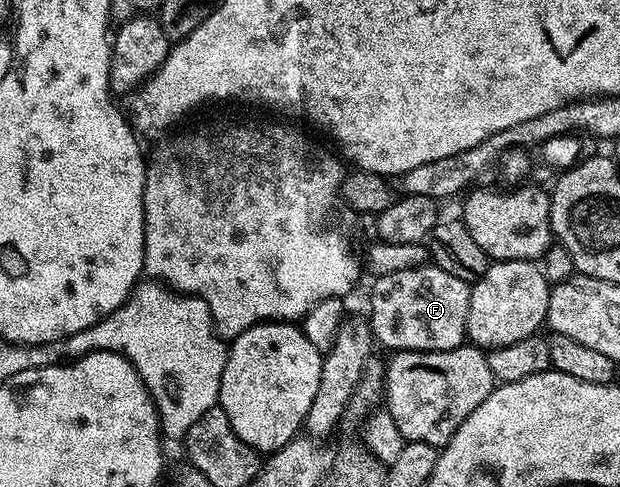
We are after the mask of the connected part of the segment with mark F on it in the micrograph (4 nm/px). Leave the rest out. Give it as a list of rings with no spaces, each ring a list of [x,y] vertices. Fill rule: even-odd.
[[[425,265],[378,275],[371,281],[372,296],[368,299],[367,314],[370,316],[373,340],[379,346],[381,343],[389,347],[392,353],[445,351],[465,346],[472,292],[469,280],[454,277],[454,273],[446,273],[446,269],[441,267]]]

